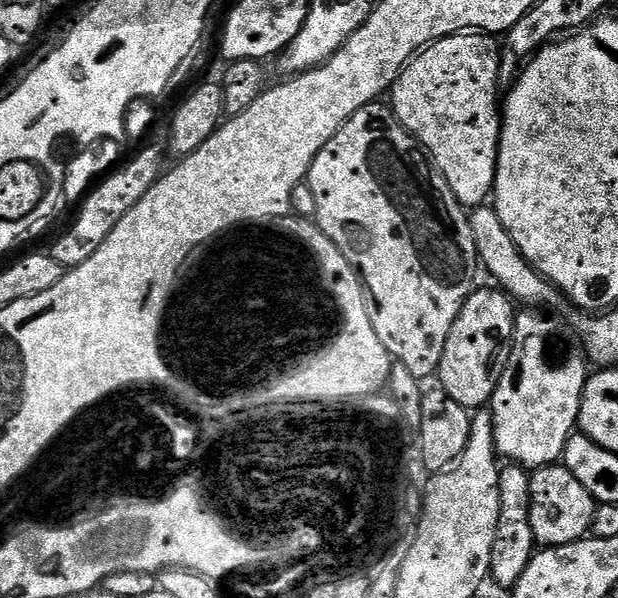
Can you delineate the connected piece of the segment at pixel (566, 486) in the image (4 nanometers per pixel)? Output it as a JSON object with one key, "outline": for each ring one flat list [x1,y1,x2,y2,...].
{"outline":[[559,463,549,464,546,468,535,469,530,482,530,526,534,530,537,545,545,548,572,544,583,540,592,531,594,514,597,510,596,499]]}

